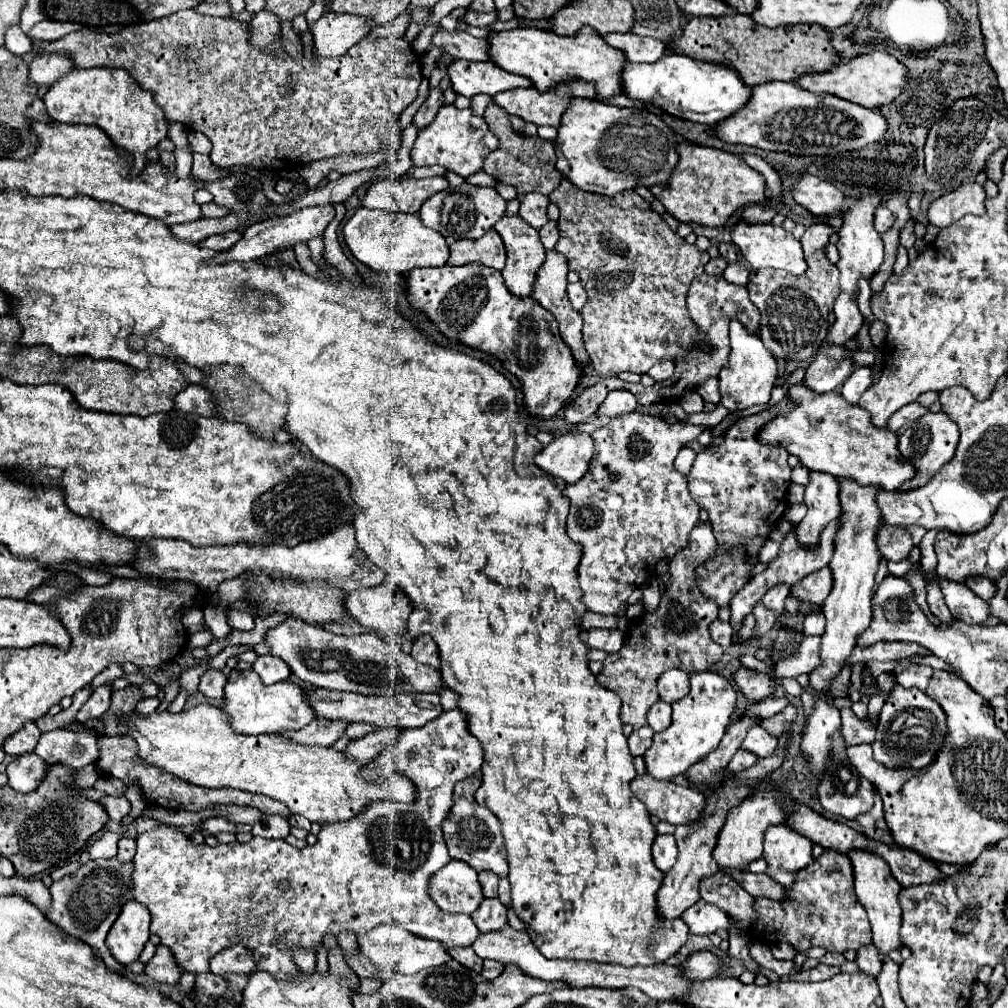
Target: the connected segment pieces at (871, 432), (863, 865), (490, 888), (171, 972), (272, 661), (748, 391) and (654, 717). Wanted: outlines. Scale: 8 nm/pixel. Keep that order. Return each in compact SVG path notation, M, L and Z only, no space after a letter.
M802 382L790 386L788 394L798 406L790 414L768 422L758 434L760 442L780 444L790 454L796 454L806 468L828 472L836 478L850 478L862 486L872 484L884 490L896 490L902 482L910 482L910 478L914 478L914 466L898 454L898 436L890 430L872 426L866 410L848 404L836 392L816 394Z
M852 850L850 854L852 866L854 866L854 884L856 884L856 896L864 910L868 912L868 920L872 924L872 936L874 936L874 946L882 952L888 954L892 950L902 948L902 936L900 936L900 926L902 926L902 908L898 902L898 894L902 886L898 880L892 876L888 864L878 858L874 852L868 850Z
M488 870L480 872L480 884L482 884L482 890L484 890L486 898L496 898L498 896L498 876L496 874L490 874Z
M162 944L156 948L156 954L146 964L144 972L154 980L168 982L168 984L176 984L182 976L182 970L178 970L178 964L174 962L174 954L170 954L170 950L166 950L166 946Z
M272 654L258 656L256 662L252 664L252 670L262 678L264 684L276 684L280 680L290 678L290 668L280 658L276 658Z
M738 320L730 322L730 362L720 372L720 404L730 412L744 410L750 406L762 406L770 402L772 388L778 378L776 358L762 346L762 340L756 334L750 334Z
M656 702L650 712L648 712L648 724L654 728L654 732L662 732L670 726L670 716L672 716L672 706L666 702Z

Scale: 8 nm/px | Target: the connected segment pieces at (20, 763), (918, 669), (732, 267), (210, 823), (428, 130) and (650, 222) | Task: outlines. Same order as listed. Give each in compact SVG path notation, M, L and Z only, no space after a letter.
M22 754L6 766L8 784L12 786L12 790L20 794L32 792L34 786L38 786L38 782L42 780L44 772L46 772L46 762L36 754Z
M910 666L908 670L896 676L898 684L902 684L904 688L918 688L918 690L926 690L930 678L932 678L932 670L926 666Z
M734 262L734 264L728 264L726 272L724 272L724 280L730 282L730 284L736 284L736 286L746 286L748 284L748 268L740 262Z
M208 818L202 822L202 830L208 830L210 834L218 834L218 832L234 832L234 824L226 822L224 818Z
M454 104L440 106L436 118L418 132L414 148L410 152L414 166L434 166L440 164L464 178L482 170L484 160L490 152L498 148L498 138L490 132L482 116L474 116L470 108L460 110Z
M564 178L548 198L560 208L560 240L556 250L566 256L568 268L580 276L580 284L588 292L588 302L580 314L584 320L582 336L586 340L592 368L600 376L616 376L622 370L644 374L660 360L686 358L686 354L696 348L696 338L700 336L698 326L690 322L686 294L690 282L704 272L710 256L672 232L664 218L652 210L650 202L634 190L626 190L610 198L582 192Z

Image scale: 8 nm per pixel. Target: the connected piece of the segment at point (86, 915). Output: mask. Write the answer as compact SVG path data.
M116 858L110 860L90 860L88 864L80 866L76 874L64 876L62 880L54 882L50 886L52 904L46 912L48 920L62 928L66 934L90 944L106 962L106 966L114 972L122 972L122 966L116 962L114 956L110 956L110 950L106 946L106 934L114 920L118 918L122 906L132 900L132 862L122 864Z

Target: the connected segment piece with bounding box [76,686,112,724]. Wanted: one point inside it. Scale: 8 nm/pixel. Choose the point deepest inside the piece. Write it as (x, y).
(98, 704)

